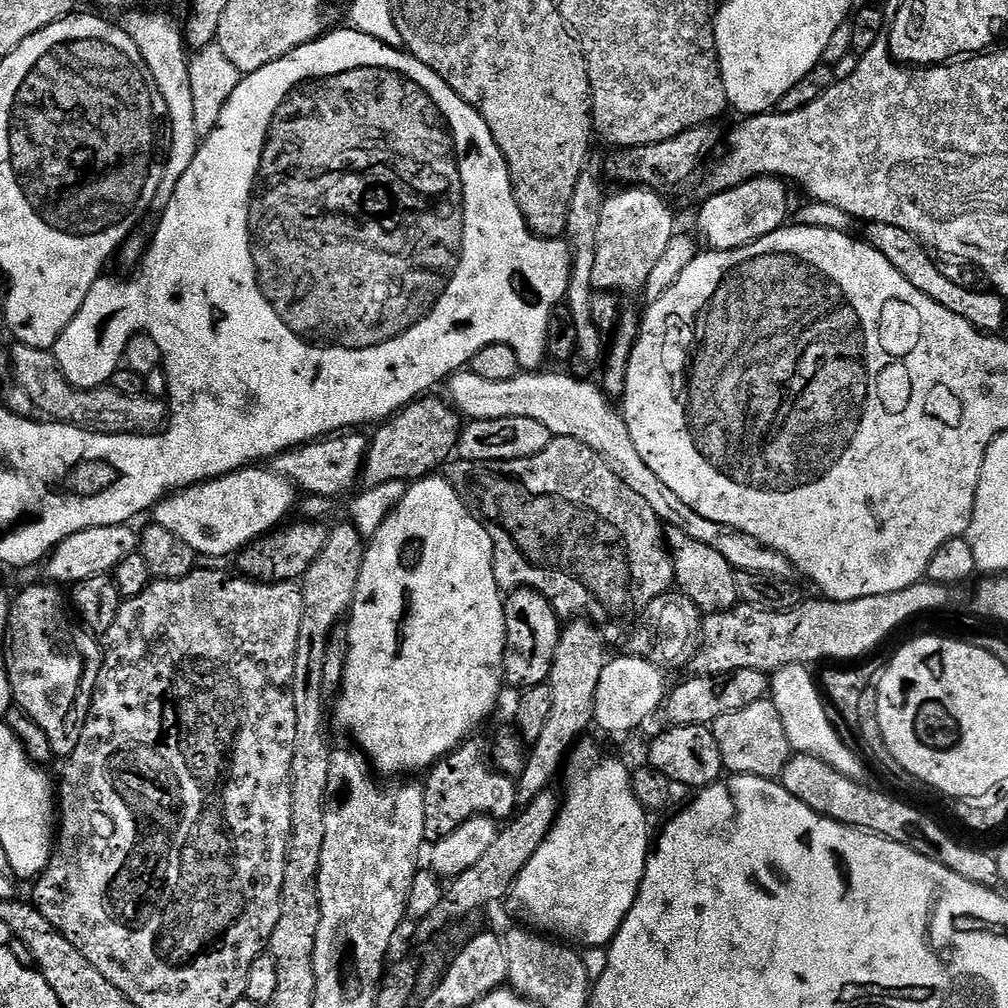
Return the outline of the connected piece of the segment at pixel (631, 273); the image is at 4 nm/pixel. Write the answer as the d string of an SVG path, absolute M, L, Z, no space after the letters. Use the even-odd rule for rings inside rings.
M628 186L605 199L602 219L598 226L598 247L594 253L593 289L601 292L643 293L650 273L672 237L677 235L672 208L663 200L659 191L639 186Z

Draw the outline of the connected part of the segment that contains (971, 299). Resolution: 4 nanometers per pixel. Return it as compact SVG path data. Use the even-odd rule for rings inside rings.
M868 224L866 230L868 230L867 243L878 249L890 262L890 266L894 266L908 279L910 286L922 290L922 294L926 294L931 300L938 302L938 306L950 310L950 314L956 314L958 318L964 318L966 322L970 322L970 326L974 326L980 332L996 334L1001 331L999 328L1004 324L1005 297L992 290L975 292L974 289L963 288L958 281L951 280L931 260L933 257L930 255L929 249L925 248L915 236L906 230L895 228L889 224Z

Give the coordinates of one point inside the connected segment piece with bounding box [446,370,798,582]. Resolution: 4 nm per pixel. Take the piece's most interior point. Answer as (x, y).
(568, 406)

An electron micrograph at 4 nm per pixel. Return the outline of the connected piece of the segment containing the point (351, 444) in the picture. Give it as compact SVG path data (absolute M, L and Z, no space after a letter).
M336 434L331 438L321 438L299 448L283 452L271 461L271 471L277 472L282 478L296 485L301 493L309 496L337 498L348 492L361 479L364 457L368 455L369 437L352 436L356 434Z

